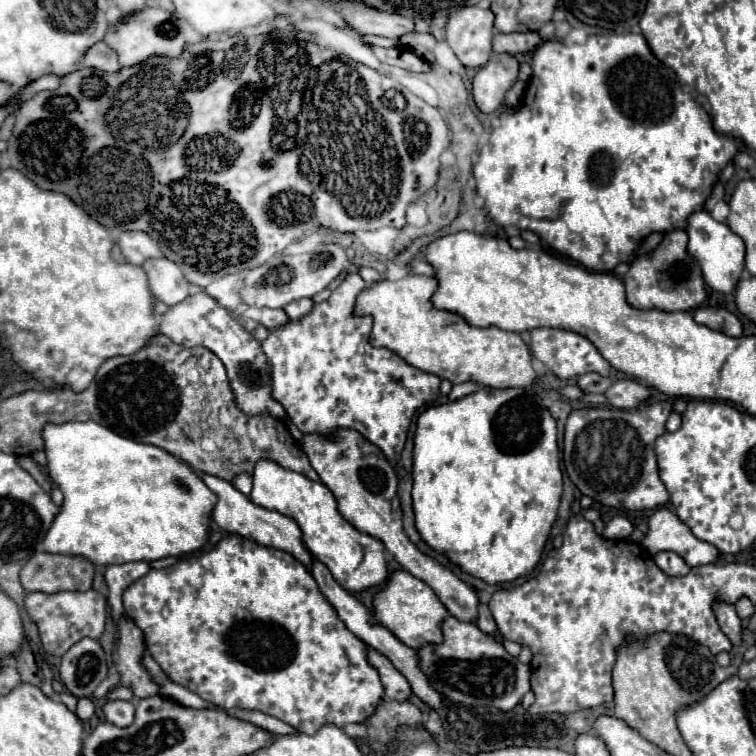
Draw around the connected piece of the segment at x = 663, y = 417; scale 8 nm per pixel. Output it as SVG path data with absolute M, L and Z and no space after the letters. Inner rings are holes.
M653 402L637 410L617 410L617 408L579 408L573 410L565 424L563 436L563 464L571 482L587 496L595 496L601 504L619 508L619 510L655 510L669 504L669 492L659 478L657 458L655 458L655 440L665 432L665 422L673 412L673 404Z

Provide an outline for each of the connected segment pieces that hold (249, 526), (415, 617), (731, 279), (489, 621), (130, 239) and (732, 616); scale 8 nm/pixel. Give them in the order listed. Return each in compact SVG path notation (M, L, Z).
M203 474L201 476L203 482L207 484L207 488L211 492L215 492L217 496L217 504L211 512L211 518L215 524L219 524L223 530L231 532L231 534L239 534L247 540L253 540L261 546L271 546L271 548L277 548L277 550L283 550L291 556L295 556L305 568L307 572L311 572L311 566L313 566L313 556L311 552L307 550L307 546L303 544L303 534L301 534L301 528L297 526L295 520L279 514L279 512L269 512L257 504L253 504L245 494L241 494L233 484L229 482L223 482L221 478L215 478L215 476L207 476Z
M405 570L395 572L389 578L387 586L375 596L373 612L375 612L375 620L379 624L387 626L403 644L407 644L413 650L419 650L425 644L441 644L443 642L441 624L449 616L447 608L439 602L435 592L425 582L407 574Z
M705 210L699 214L691 214L691 222L687 224L687 234L689 234L687 250L701 264L705 282L717 292L723 292L723 294L735 292L735 286L741 280L741 274L745 270L743 240L735 232L731 232L731 228L727 224L713 220L711 214Z
M479 604L479 618L477 618L477 626L479 630L487 632L487 634L495 634L497 626L495 626L495 620L487 608L487 604Z
M123 232L119 236L119 248L129 264L141 266L149 258L161 258L163 252L159 250L159 244L145 232Z
M715 604L715 616L719 622L719 628L723 630L723 634L731 640L733 646L741 644L741 620L735 612L735 606L731 604Z

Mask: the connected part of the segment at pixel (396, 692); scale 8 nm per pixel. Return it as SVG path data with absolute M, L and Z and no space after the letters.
M367 648L367 650L369 650L369 662L379 670L379 676L381 676L381 682L385 688L385 696L395 702L409 700L413 690L411 690L411 684L407 682L407 678L399 670L395 670L395 666L383 654L379 654L373 648Z

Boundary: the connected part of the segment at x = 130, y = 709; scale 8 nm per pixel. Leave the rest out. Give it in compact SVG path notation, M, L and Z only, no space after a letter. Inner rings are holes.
M107 700L103 704L103 714L107 722L115 726L129 726L133 722L135 706L133 702L127 702L127 700Z

